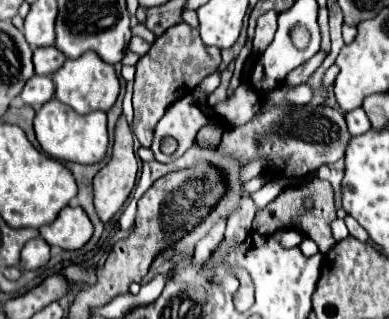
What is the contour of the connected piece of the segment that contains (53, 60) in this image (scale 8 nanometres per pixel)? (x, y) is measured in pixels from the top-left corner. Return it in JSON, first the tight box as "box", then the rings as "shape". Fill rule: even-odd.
{"box":[33,46,65,76],"shape":[[[55,46],[33,50],[35,74],[39,74],[39,76],[51,76],[53,72],[57,72],[63,66],[63,62],[65,62],[65,54],[59,52]]]}

